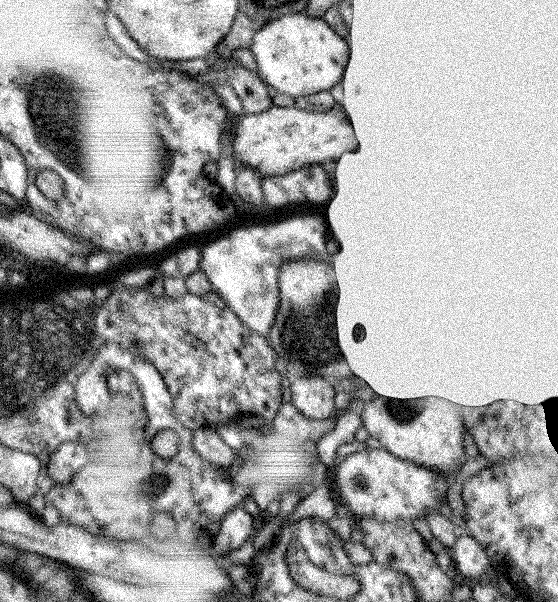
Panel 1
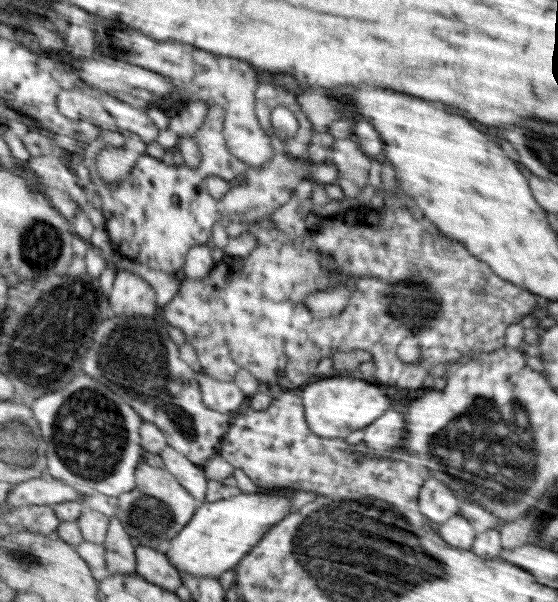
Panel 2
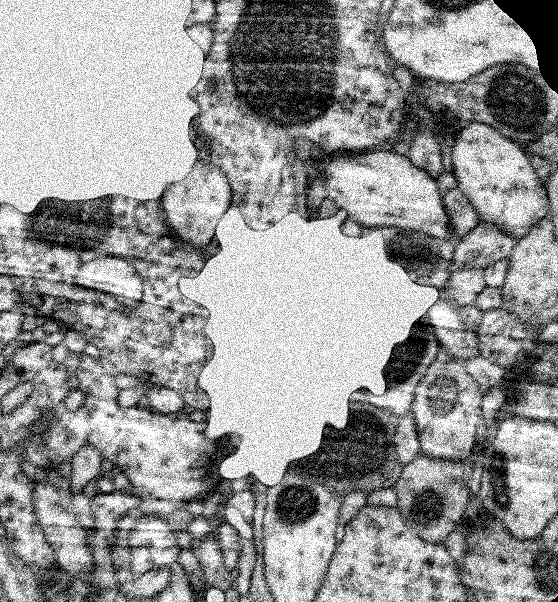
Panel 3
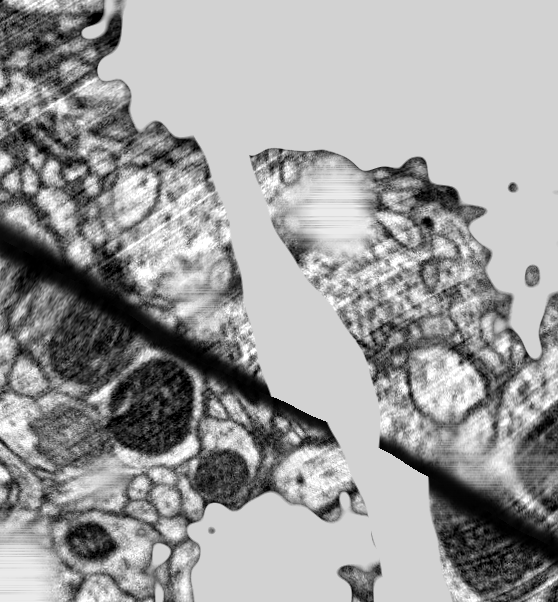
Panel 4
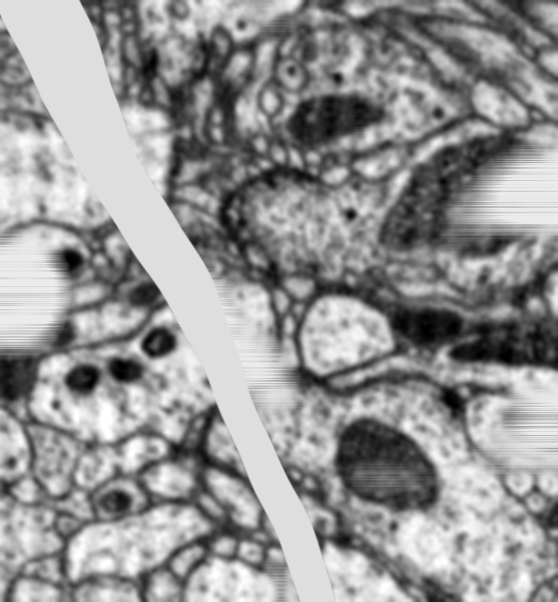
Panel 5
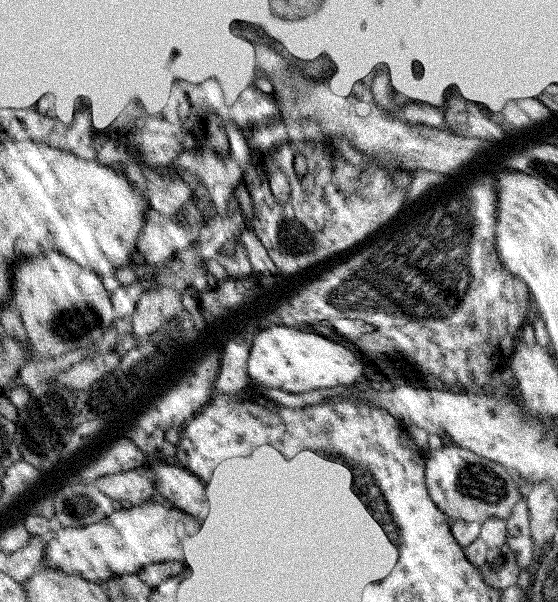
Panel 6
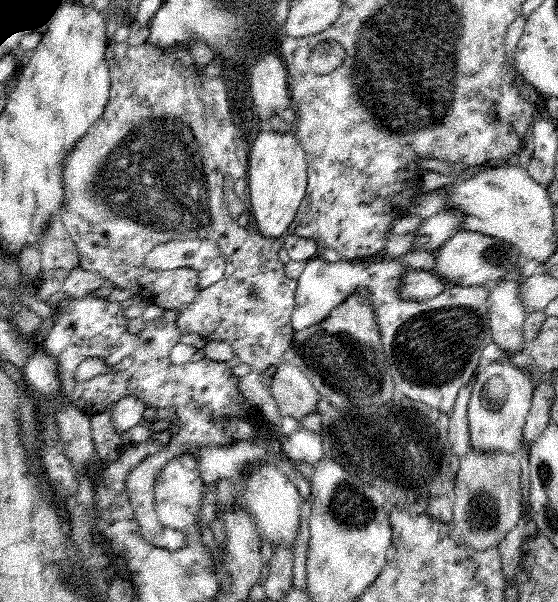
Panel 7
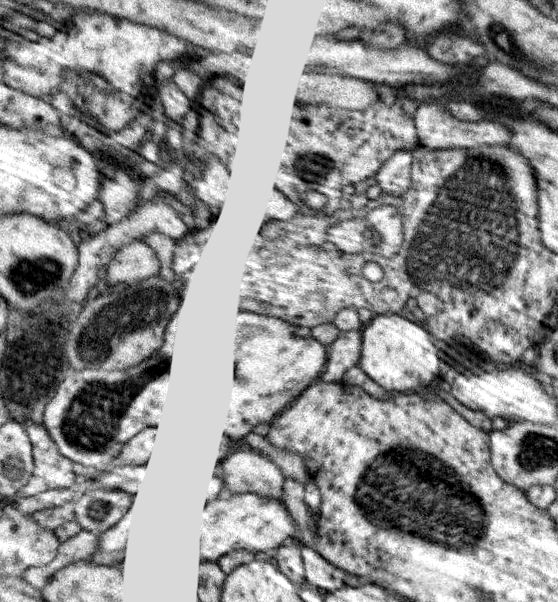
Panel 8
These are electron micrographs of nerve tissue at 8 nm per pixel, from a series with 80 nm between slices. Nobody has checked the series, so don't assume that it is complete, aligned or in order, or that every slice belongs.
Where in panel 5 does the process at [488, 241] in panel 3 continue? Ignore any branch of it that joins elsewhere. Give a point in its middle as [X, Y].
[164, 590]

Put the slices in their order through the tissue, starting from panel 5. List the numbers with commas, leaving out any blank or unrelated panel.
5, 6, 8, 1, 7, 3, 2, 4

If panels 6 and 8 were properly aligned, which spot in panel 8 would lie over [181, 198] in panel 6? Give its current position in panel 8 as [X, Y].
[144, 152]

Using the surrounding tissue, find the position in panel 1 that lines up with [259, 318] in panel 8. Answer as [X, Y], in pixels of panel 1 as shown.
[251, 323]

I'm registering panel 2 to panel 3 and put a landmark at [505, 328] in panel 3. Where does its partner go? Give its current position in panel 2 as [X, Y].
[32, 529]

